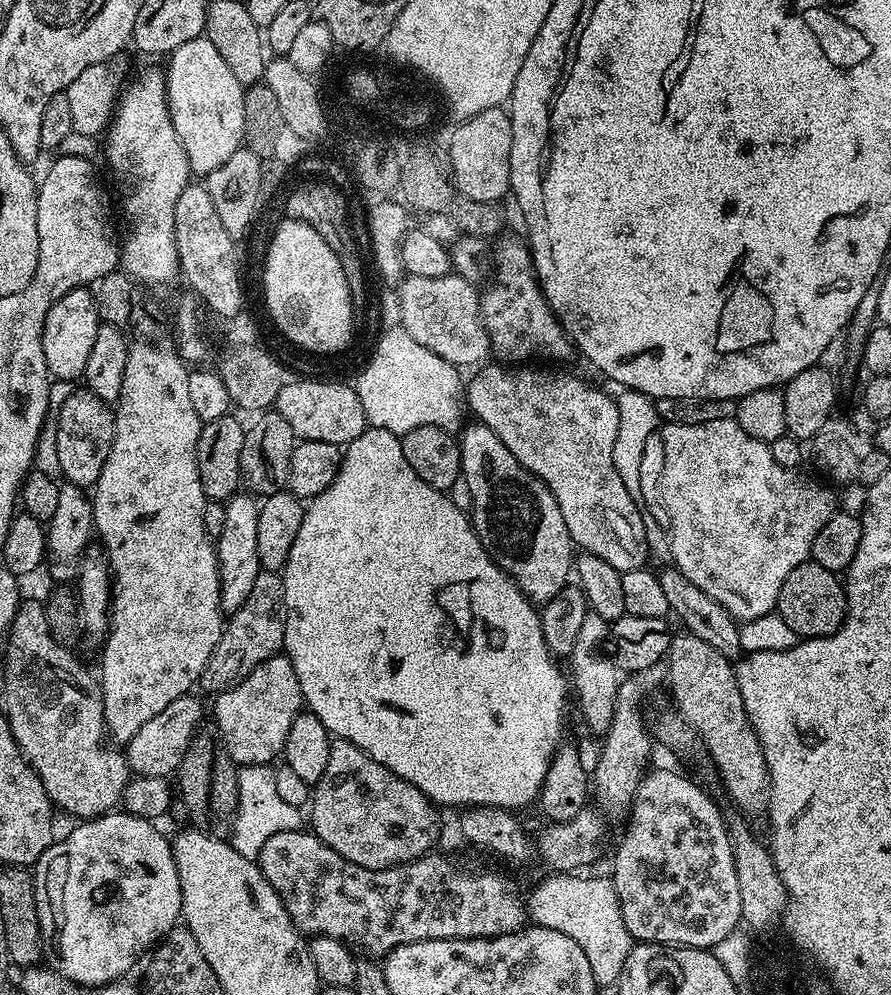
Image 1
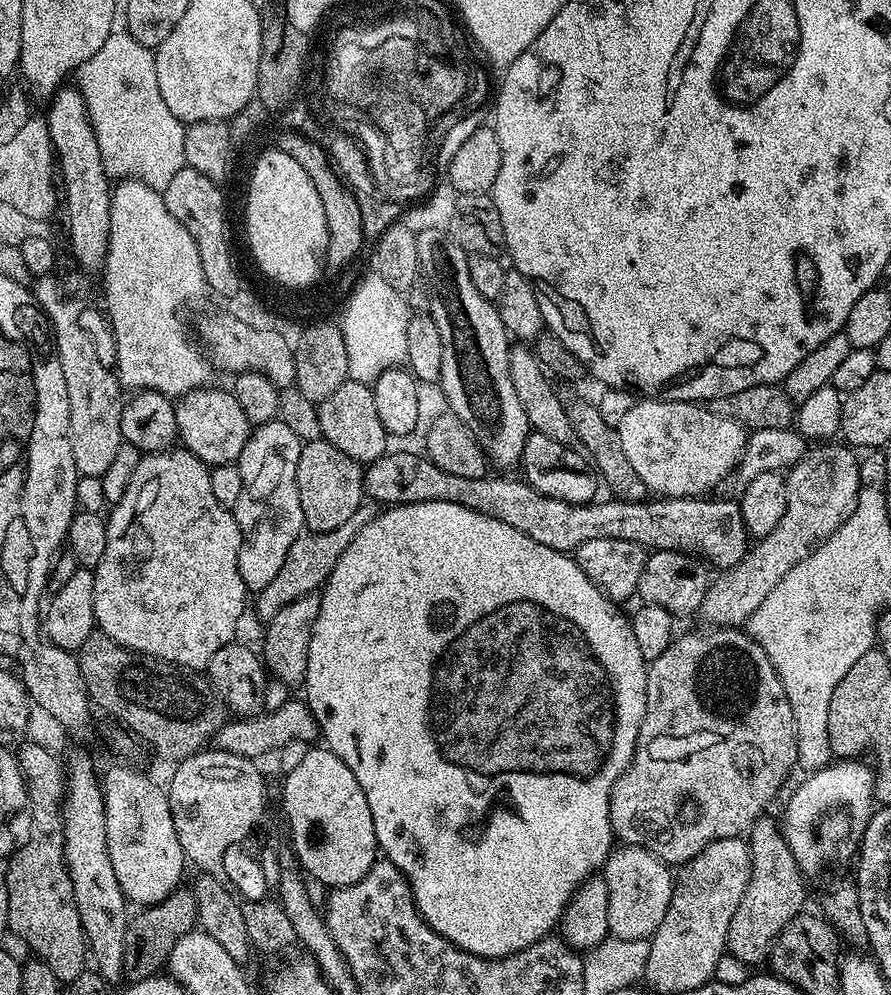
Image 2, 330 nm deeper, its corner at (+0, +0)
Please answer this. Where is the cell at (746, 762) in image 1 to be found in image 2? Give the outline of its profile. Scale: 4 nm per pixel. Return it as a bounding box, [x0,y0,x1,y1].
[726,814,805,966]

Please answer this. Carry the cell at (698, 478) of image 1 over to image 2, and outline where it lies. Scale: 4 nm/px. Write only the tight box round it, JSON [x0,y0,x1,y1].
[614,398,746,498]

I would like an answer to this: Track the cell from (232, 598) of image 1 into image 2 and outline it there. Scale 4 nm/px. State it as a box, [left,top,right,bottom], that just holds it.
[234,418,305,593]

